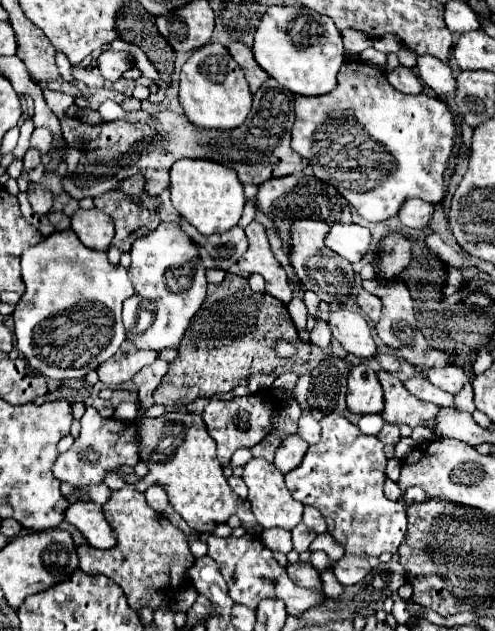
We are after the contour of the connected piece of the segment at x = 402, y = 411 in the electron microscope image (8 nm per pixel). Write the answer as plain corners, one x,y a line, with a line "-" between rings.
377,371
377,377
385,391
385,409
381,417
393,425
409,425
409,427
427,427
433,429
433,417
437,417
439,405
421,401
413,397
403,383
393,377
389,371

